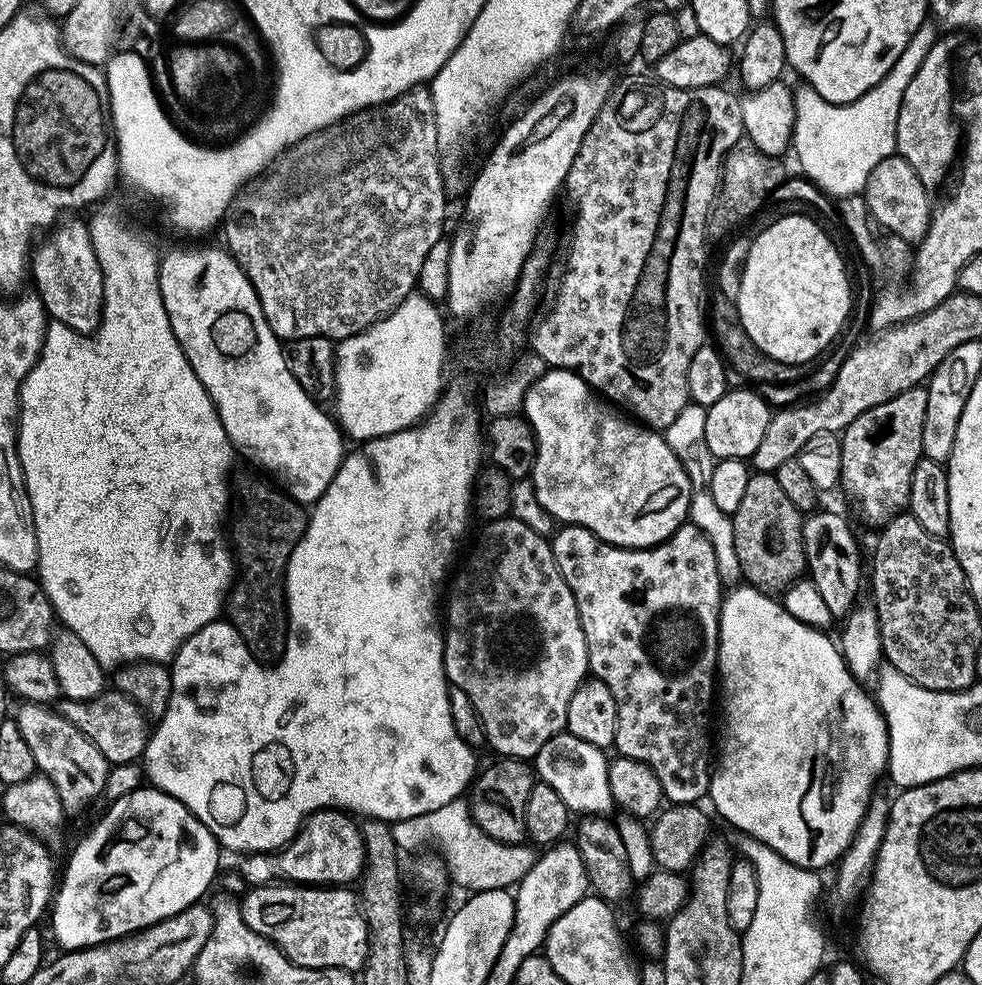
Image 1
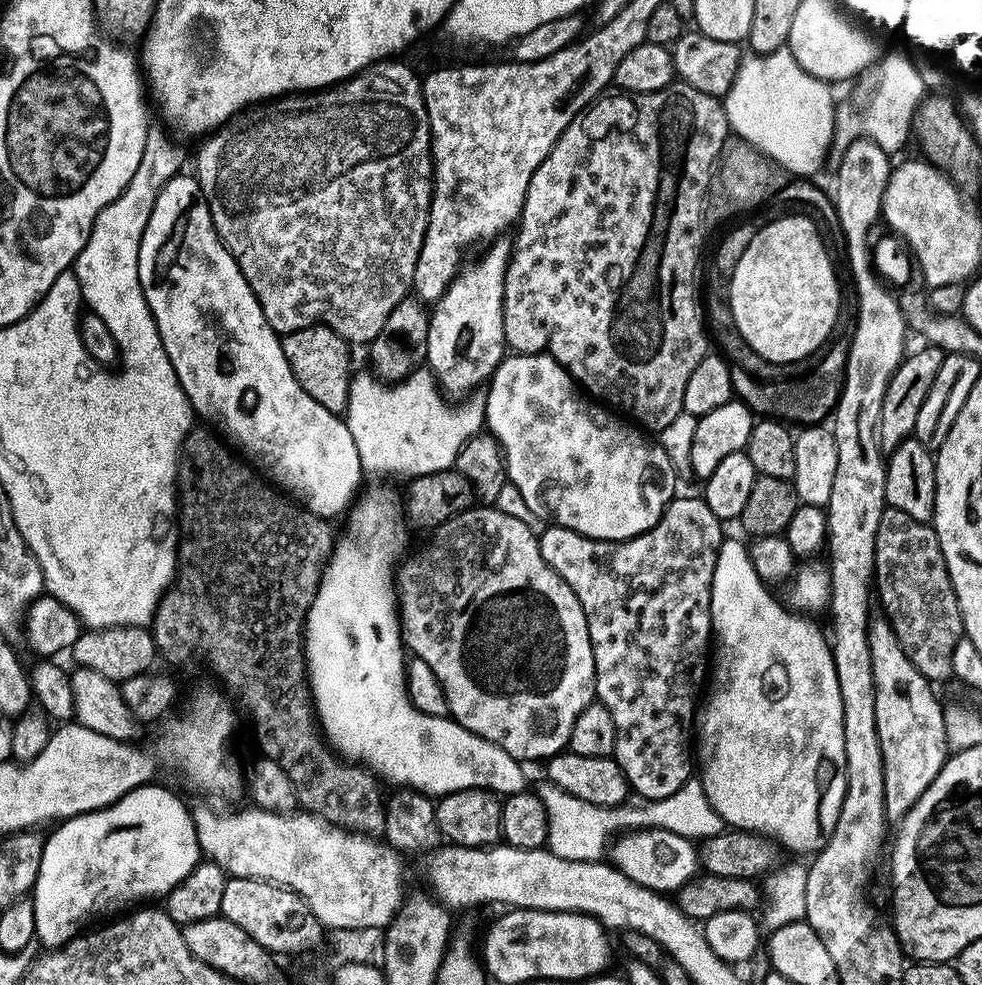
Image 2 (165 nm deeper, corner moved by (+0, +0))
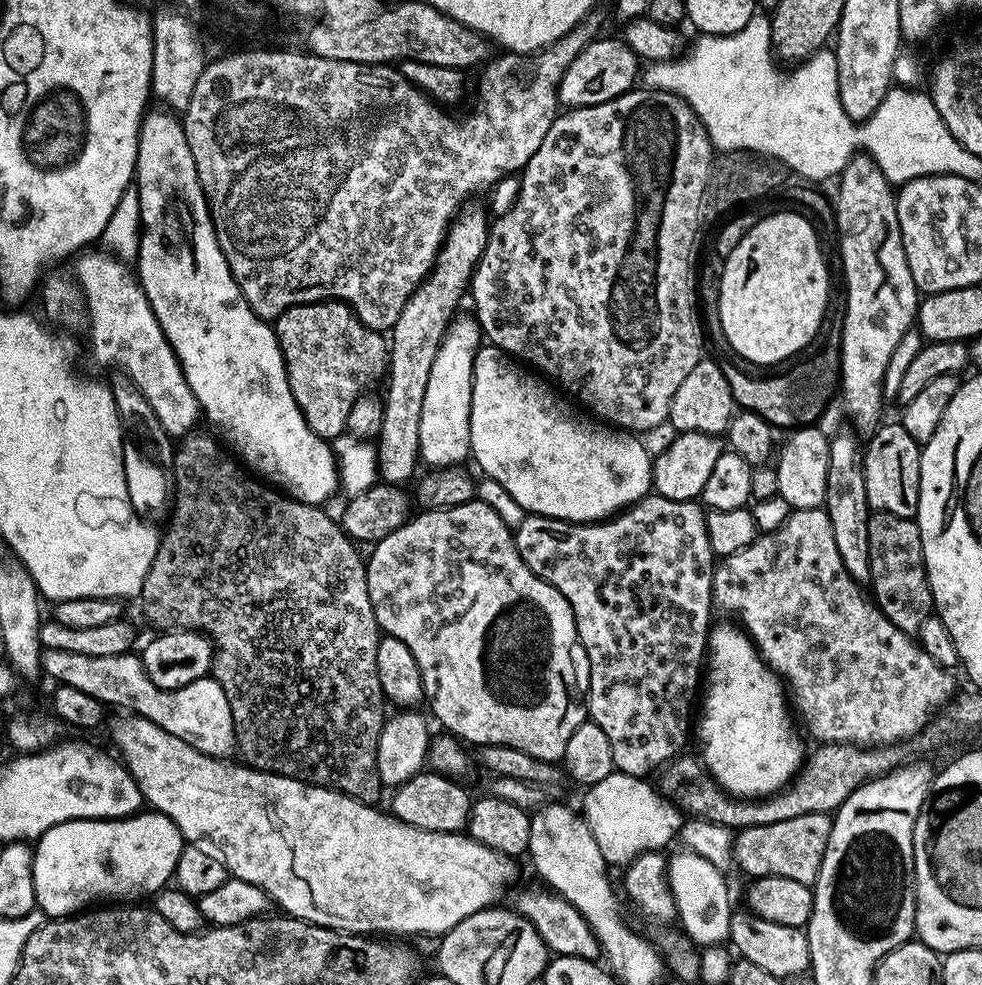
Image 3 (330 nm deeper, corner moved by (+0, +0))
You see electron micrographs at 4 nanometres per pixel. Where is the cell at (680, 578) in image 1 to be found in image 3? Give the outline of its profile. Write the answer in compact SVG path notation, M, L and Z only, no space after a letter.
M649 494L644 499L625 508L623 512L607 520L597 520L590 524L576 524L573 520L555 520L549 516L535 514L525 515L524 520L514 530L516 549L530 566L530 570L538 578L550 582L570 602L570 610L574 614L576 623L576 639L582 649L582 656L588 659L588 672L586 668L586 716L589 721L602 728L609 739L610 749L613 750L615 771L627 775L647 777L647 772L655 773L664 767L670 760L685 751L684 743L690 740L690 725L694 720L694 704L692 699L697 699L698 689L702 684L702 665L706 660L708 647L708 633L710 623L708 619L714 613L712 602L712 573L714 571L714 557L710 538L706 530L706 512L696 500L671 500L665 496Z

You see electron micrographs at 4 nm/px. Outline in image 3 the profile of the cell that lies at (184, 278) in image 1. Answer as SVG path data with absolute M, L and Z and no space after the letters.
M149 111L140 123L134 177L134 187L140 199L138 279L144 296L178 358L186 382L200 404L203 419L208 419L217 428L215 431L222 440L224 435L223 443L249 469L257 468L269 485L279 486L291 499L300 500L303 504L323 505L323 500L338 492L333 445L310 430L298 402L294 402L273 325L250 310L218 246L212 216L208 213L208 200L194 166L194 154L190 154L190 146L186 142L183 123L177 117L175 120L171 111L160 111L164 112Z

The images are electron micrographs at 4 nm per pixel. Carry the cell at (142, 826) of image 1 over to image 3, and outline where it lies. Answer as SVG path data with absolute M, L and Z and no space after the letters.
M155 810L147 811L117 820L67 820L44 832L33 849L33 880L39 911L49 919L64 919L93 904L134 902L136 898L163 891L175 875L178 855L186 841L172 819Z

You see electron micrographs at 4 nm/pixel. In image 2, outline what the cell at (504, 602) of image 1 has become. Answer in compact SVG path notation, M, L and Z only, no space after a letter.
M473 506L466 509L462 513L450 518L446 522L437 525L432 536L420 549L417 550L413 556L405 555L402 563L398 568L398 611L402 617L402 632L406 637L406 648L413 657L421 659L430 666L434 674L437 676L437 682L443 692L443 703L448 706L451 719L455 720L457 724L463 726L466 730L470 730L475 736L481 736L483 740L489 740L491 744L495 744L497 748L506 750L512 757L521 762L529 762L528 760L540 760L553 757L556 753L563 753L569 747L569 740L571 732L574 730L575 720L584 710L588 704L593 703L596 694L596 667L594 666L594 654L592 653L592 643L590 642L590 630L586 626L586 614L582 610L582 606L578 602L578 598L574 594L574 590L570 590L570 586L566 586L566 582L550 565L546 562L546 558L542 558L542 550L540 549L540 541L537 533L530 530L530 526L526 526L523 522L518 522L518 518L510 518L510 514L503 512L501 508L495 506Z

